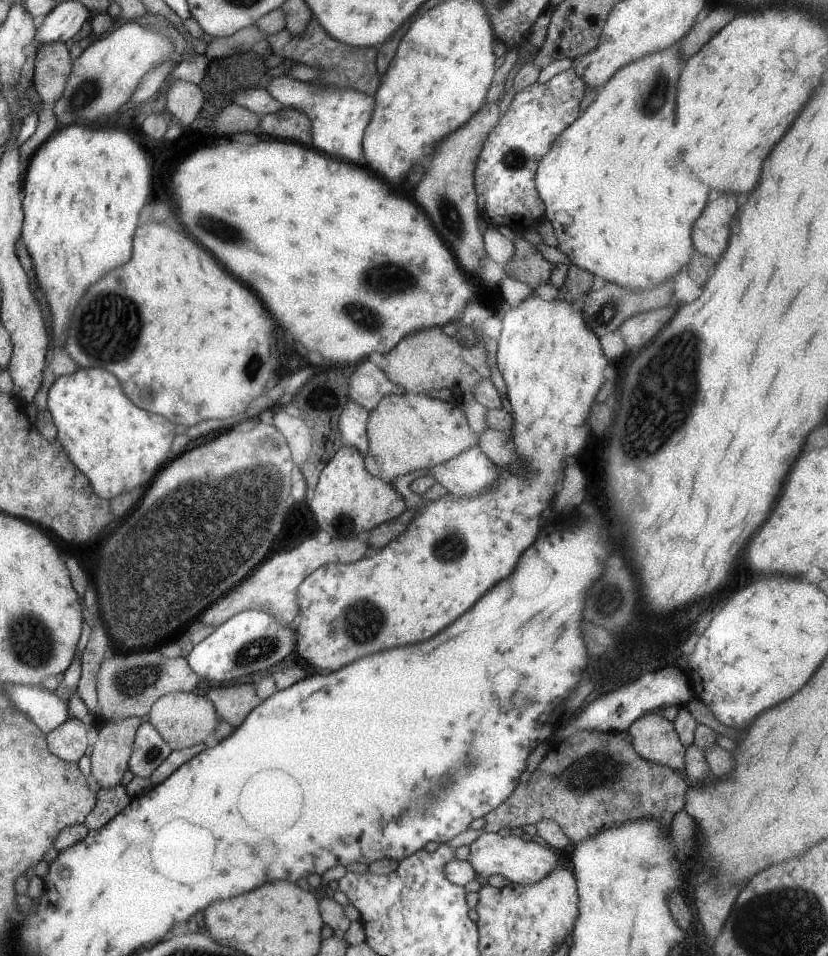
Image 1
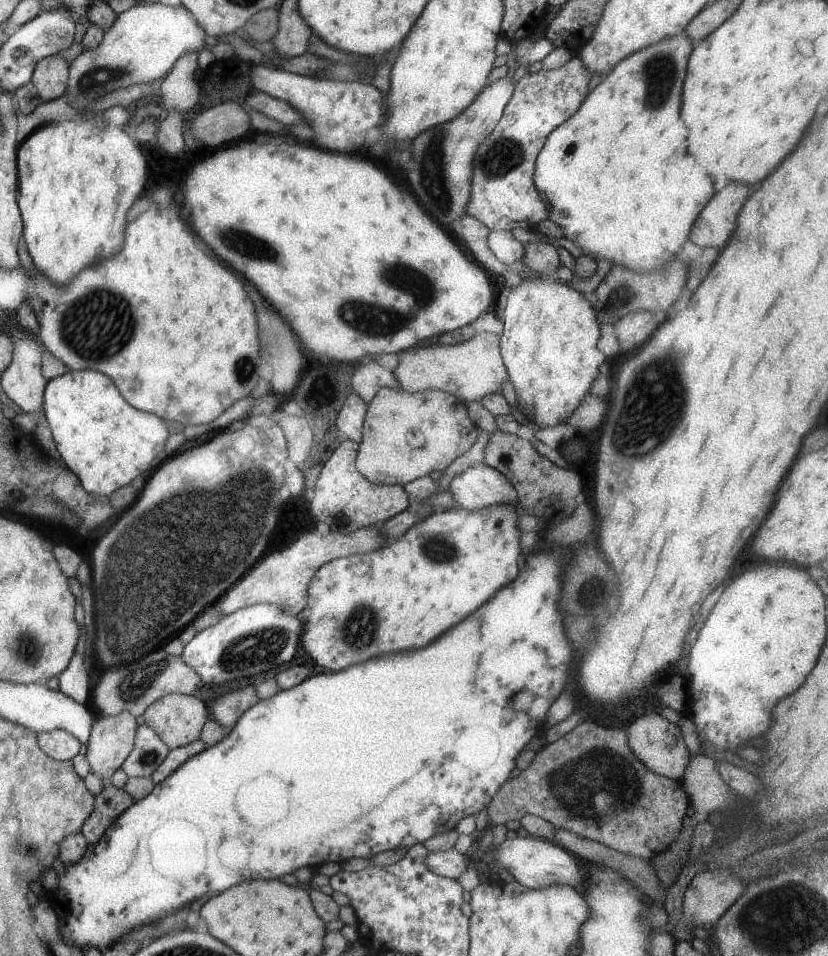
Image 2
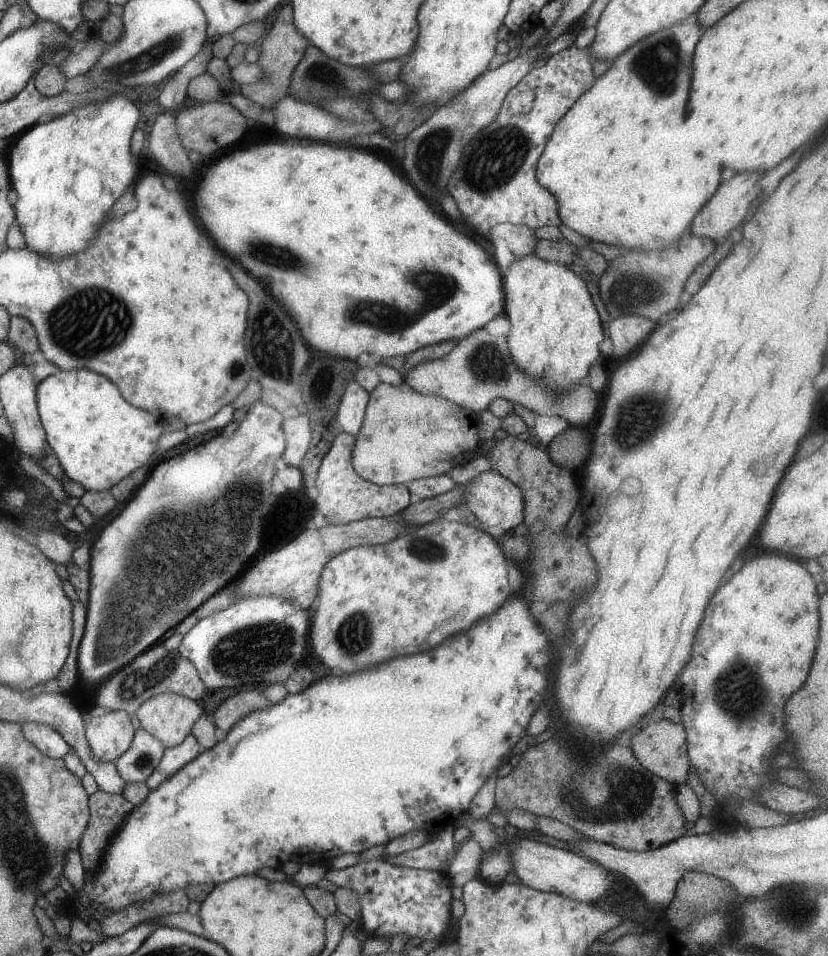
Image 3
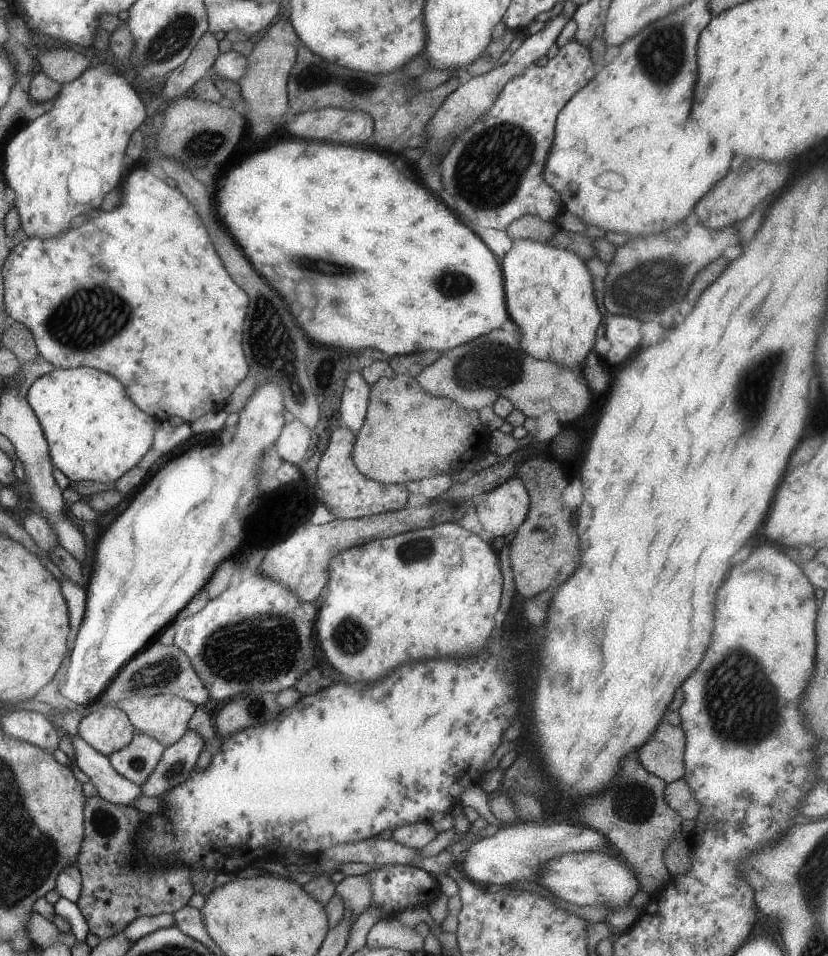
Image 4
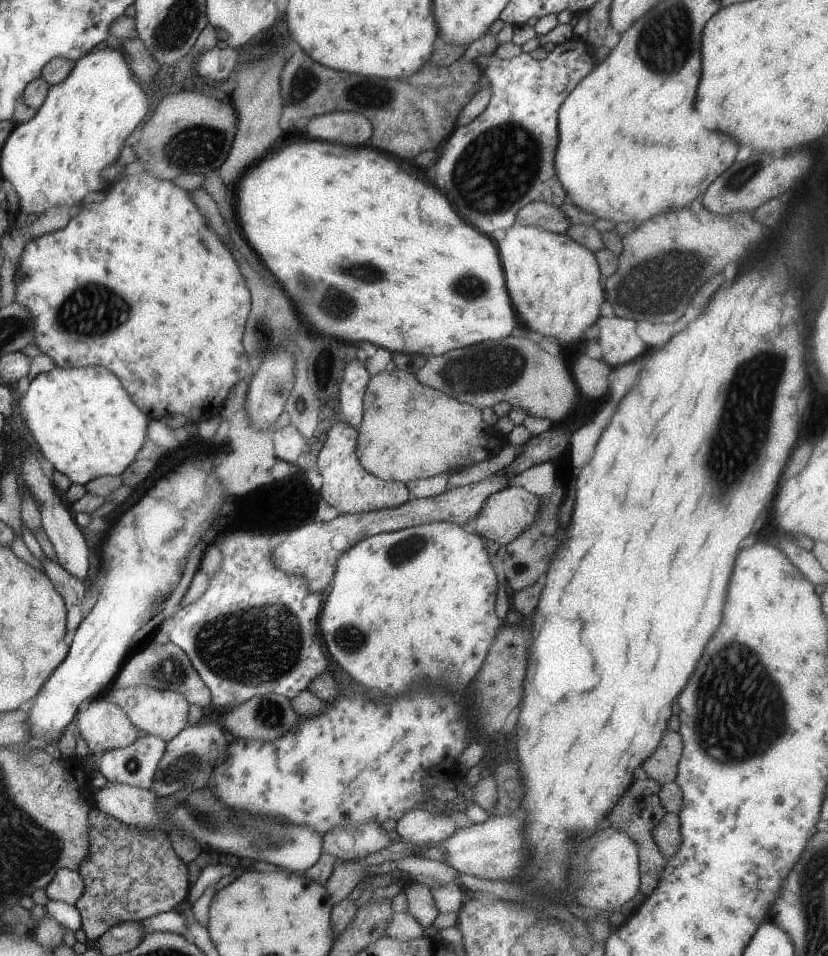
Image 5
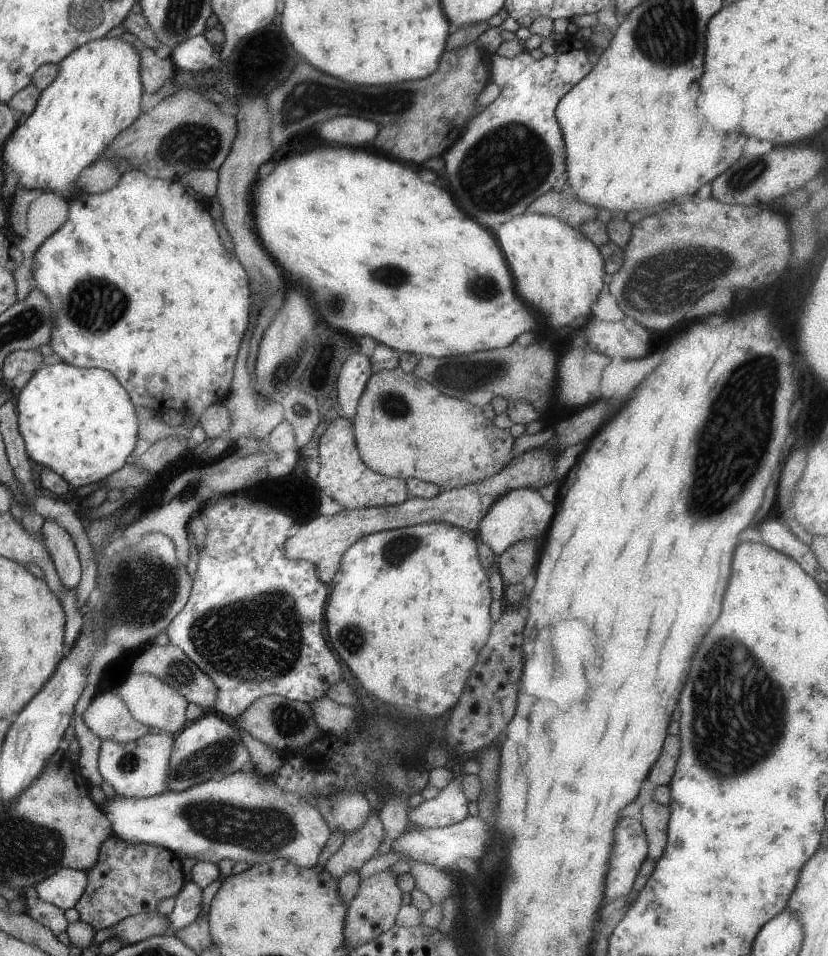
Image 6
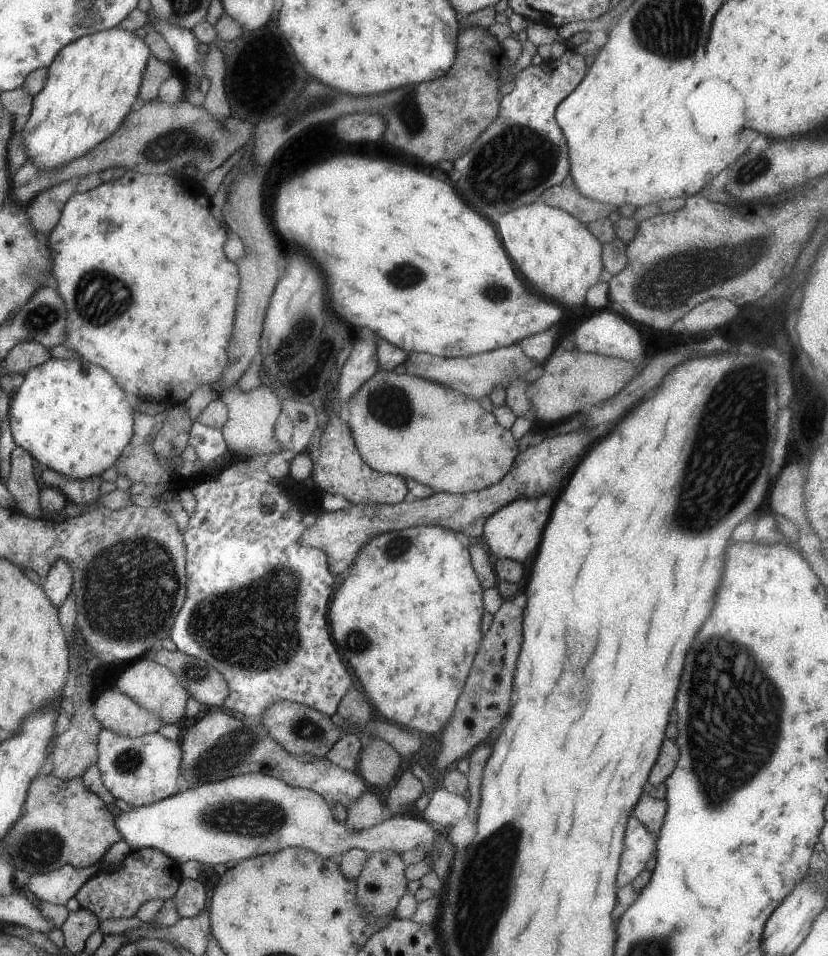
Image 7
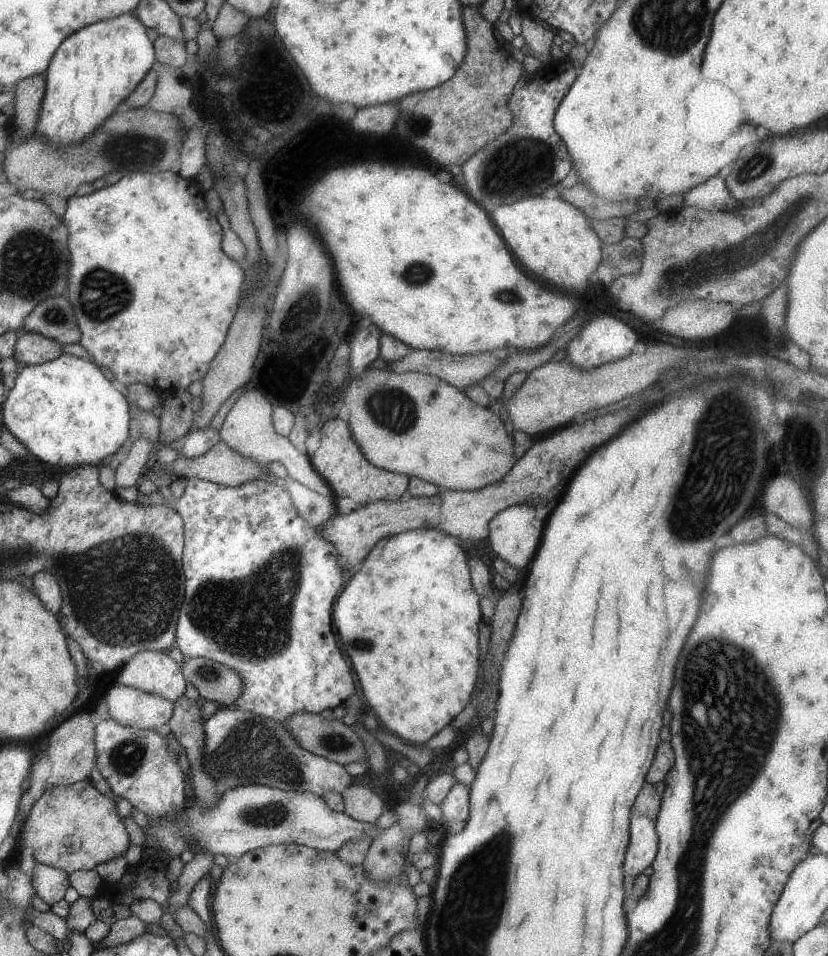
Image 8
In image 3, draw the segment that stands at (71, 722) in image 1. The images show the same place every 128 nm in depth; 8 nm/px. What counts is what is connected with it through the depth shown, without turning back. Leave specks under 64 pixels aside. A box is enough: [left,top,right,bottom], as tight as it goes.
[20,722,71,759]

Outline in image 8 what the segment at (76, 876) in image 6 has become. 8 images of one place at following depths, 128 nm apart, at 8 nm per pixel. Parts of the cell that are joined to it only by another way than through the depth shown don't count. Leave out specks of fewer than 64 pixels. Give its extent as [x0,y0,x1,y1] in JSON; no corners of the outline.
[32,863,68,906]

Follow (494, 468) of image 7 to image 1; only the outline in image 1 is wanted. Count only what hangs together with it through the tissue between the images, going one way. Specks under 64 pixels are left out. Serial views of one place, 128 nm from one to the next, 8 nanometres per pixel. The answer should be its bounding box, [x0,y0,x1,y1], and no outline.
[362,393,478,484]

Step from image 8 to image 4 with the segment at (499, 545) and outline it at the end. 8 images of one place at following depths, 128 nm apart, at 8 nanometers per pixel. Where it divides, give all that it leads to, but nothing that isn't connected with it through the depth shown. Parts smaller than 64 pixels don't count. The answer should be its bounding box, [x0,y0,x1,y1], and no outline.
[476,478,529,538]

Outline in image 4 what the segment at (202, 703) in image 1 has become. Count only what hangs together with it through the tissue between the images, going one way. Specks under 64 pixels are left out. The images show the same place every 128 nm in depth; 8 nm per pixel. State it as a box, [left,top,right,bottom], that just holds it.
[110,694,194,747]

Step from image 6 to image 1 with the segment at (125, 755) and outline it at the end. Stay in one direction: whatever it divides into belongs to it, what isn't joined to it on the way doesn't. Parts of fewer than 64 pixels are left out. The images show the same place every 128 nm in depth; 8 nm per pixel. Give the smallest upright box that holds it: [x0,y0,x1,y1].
[127,721,172,777]

